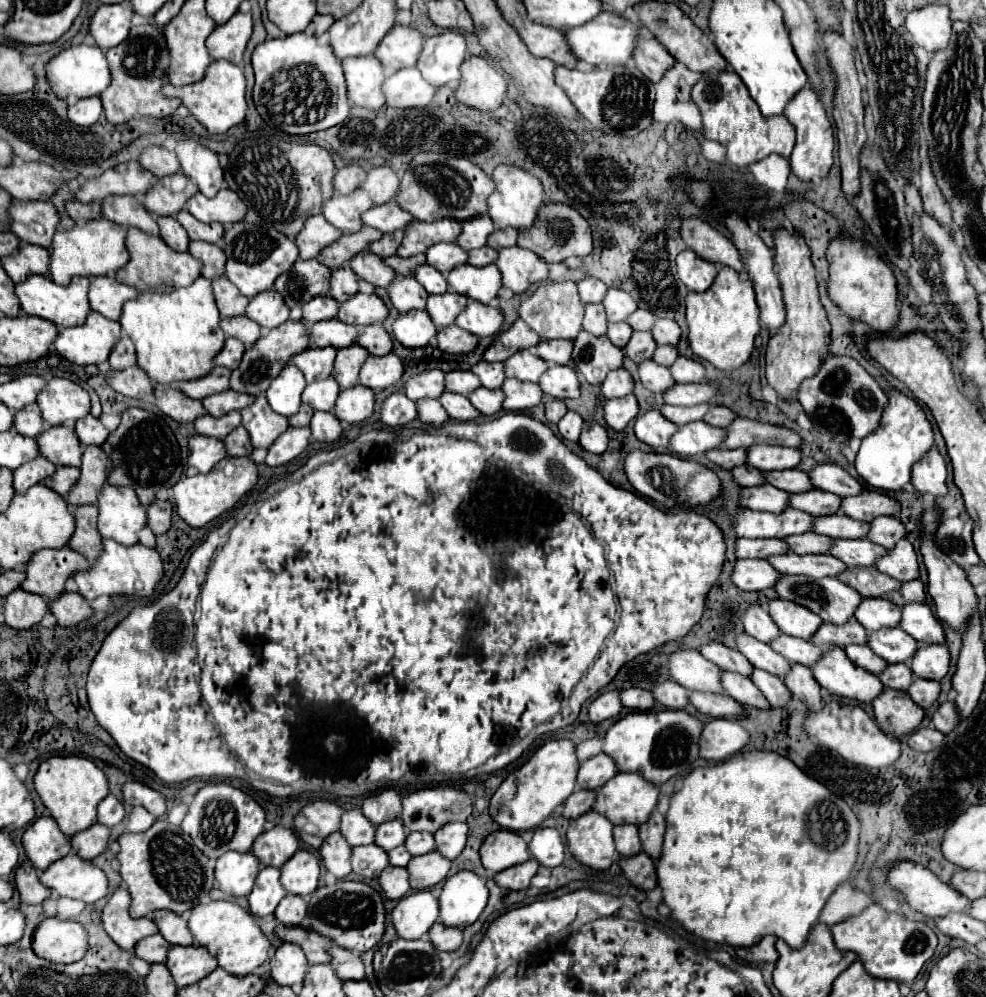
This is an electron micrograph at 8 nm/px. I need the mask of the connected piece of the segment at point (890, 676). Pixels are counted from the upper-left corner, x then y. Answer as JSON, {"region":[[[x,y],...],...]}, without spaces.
{"region":[[[889,664],[881,674],[879,680],[883,682],[883,686],[887,688],[895,688],[895,690],[907,690],[909,684],[913,682],[913,672],[907,664]]]}

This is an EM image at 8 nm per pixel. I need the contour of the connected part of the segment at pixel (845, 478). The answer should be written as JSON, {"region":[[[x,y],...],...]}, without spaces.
{"region":[[[817,464],[807,474],[813,488],[833,492],[837,496],[853,496],[863,490],[861,482],[837,464]]]}

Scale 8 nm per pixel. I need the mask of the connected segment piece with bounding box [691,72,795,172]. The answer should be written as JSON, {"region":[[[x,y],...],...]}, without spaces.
{"region":[[[709,72],[705,74],[691,92],[693,102],[697,104],[703,116],[701,134],[707,140],[715,140],[727,148],[727,160],[739,170],[745,172],[751,164],[767,158],[769,154],[779,154],[789,158],[795,146],[795,128],[785,116],[763,118],[755,100],[751,100],[743,80],[733,72]]]}

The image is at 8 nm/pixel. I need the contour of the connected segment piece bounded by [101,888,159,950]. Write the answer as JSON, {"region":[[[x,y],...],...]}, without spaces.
{"region":[[[117,888],[101,912],[103,928],[123,950],[133,950],[141,938],[157,934],[159,928],[151,918],[131,918],[129,916],[129,892]]]}

